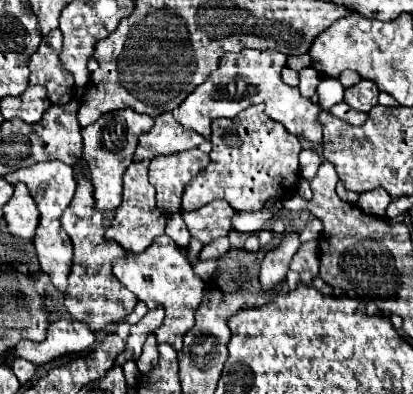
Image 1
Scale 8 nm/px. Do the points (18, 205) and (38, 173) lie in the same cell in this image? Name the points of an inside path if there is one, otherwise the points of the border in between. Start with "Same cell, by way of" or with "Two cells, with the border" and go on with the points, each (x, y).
Two cells, with the border (13, 184), (22, 182), (28, 186), (40, 212), (39, 225), (32, 242)

